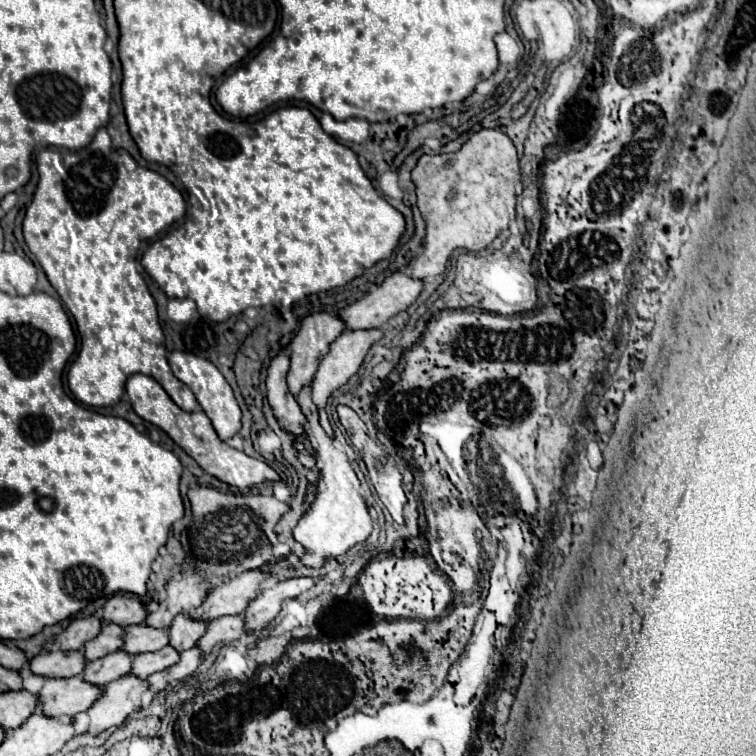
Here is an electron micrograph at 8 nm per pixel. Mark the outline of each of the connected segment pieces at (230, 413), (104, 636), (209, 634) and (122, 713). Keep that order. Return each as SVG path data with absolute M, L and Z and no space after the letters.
M172 352L168 356L168 362L170 362L170 368L172 368L174 376L180 382L184 382L194 392L198 404L202 406L202 410L206 412L206 416L212 420L212 424L214 424L220 440L228 440L234 434L238 434L242 412L240 412L240 406L238 406L238 402L234 398L234 392L232 392L230 384L222 376L222 372L210 360L200 358L200 356L196 356L192 352Z
M106 624L94 640L80 648L80 652L88 662L104 658L110 652L120 650L120 636L124 636L124 628L116 628L116 624Z
M222 616L220 620L208 622L206 632L198 638L194 646L202 652L202 658L206 658L216 644L238 640L242 634L244 634L244 622L240 620L240 616Z
M128 674L106 684L100 698L86 710L90 718L86 732L90 736L98 736L108 728L122 726L130 714L138 712L140 704L136 704L136 696L140 696L140 684L144 684L144 680L132 680Z

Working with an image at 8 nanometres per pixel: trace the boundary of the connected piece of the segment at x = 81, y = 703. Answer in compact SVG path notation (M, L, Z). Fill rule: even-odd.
M74 676L64 680L46 680L36 696L44 716L62 718L84 712L84 708L96 700L96 692L100 692L100 688L88 688L80 676Z

